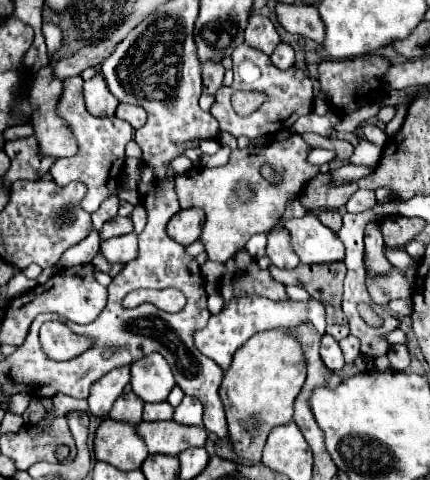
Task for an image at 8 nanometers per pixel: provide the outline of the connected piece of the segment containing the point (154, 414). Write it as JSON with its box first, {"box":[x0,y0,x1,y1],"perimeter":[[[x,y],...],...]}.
{"box":[143,401,173,421],"perimeter":[[[167,401],[165,403],[145,403],[143,421],[165,421],[165,419],[173,419],[173,407]]]}

